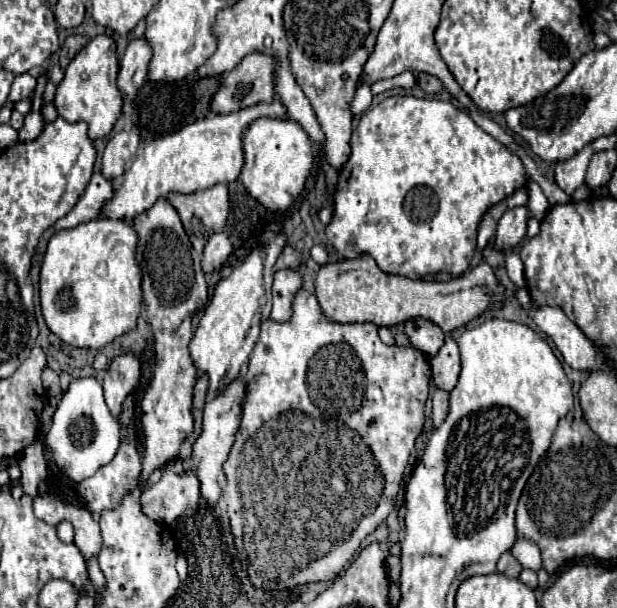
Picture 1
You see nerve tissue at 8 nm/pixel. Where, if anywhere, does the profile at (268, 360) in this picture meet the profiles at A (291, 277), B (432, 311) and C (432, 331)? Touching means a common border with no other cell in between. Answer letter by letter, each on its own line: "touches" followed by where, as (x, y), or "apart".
A: touches (291, 310)
B: touches (340, 323)
C: touches (420, 350)

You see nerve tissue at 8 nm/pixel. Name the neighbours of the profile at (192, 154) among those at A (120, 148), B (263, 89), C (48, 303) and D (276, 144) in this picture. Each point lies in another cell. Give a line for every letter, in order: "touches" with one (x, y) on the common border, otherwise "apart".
A: touches (131, 161)
B: touches (244, 107)
C: touches (115, 219)
D: touches (244, 131)

